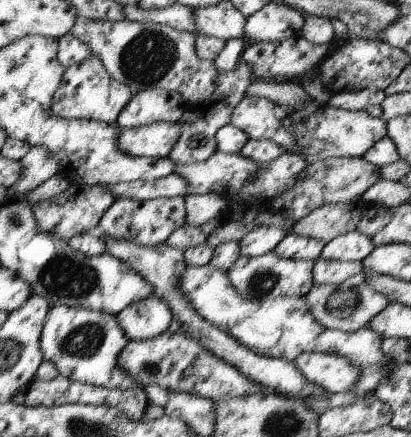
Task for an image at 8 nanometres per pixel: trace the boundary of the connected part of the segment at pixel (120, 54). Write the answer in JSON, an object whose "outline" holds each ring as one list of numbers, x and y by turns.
{"outline":[[77,18,74,24,72,24,69,33,78,38,80,42,87,44,91,54,96,55,104,65,108,76,114,78,116,82,128,86,132,95,138,91,148,89,162,89,168,92,174,91,178,92,187,101,189,106,191,106,207,102,211,99,211,94,217,85,214,82,214,78,216,78,218,72,213,62,200,60,196,56,196,50,194,50,194,38,196,34,178,32,178,30,164,24,134,22,134,20,126,20,126,18,122,18,116,22]]}

